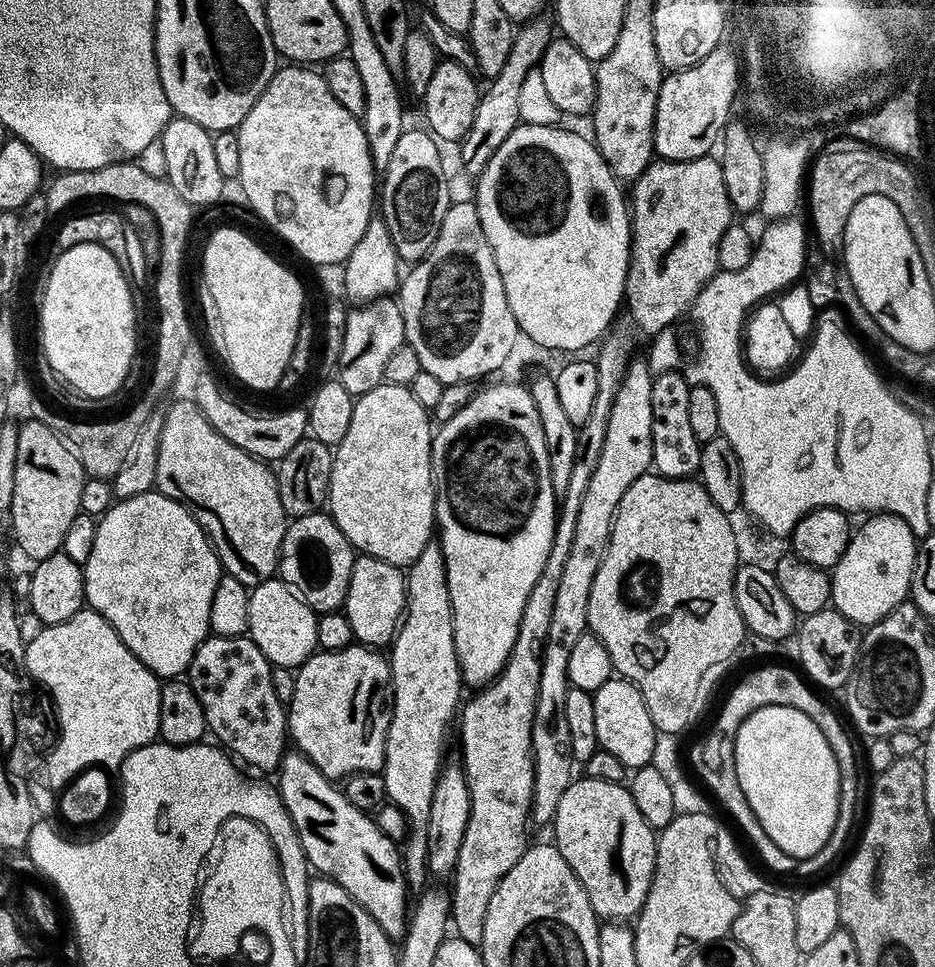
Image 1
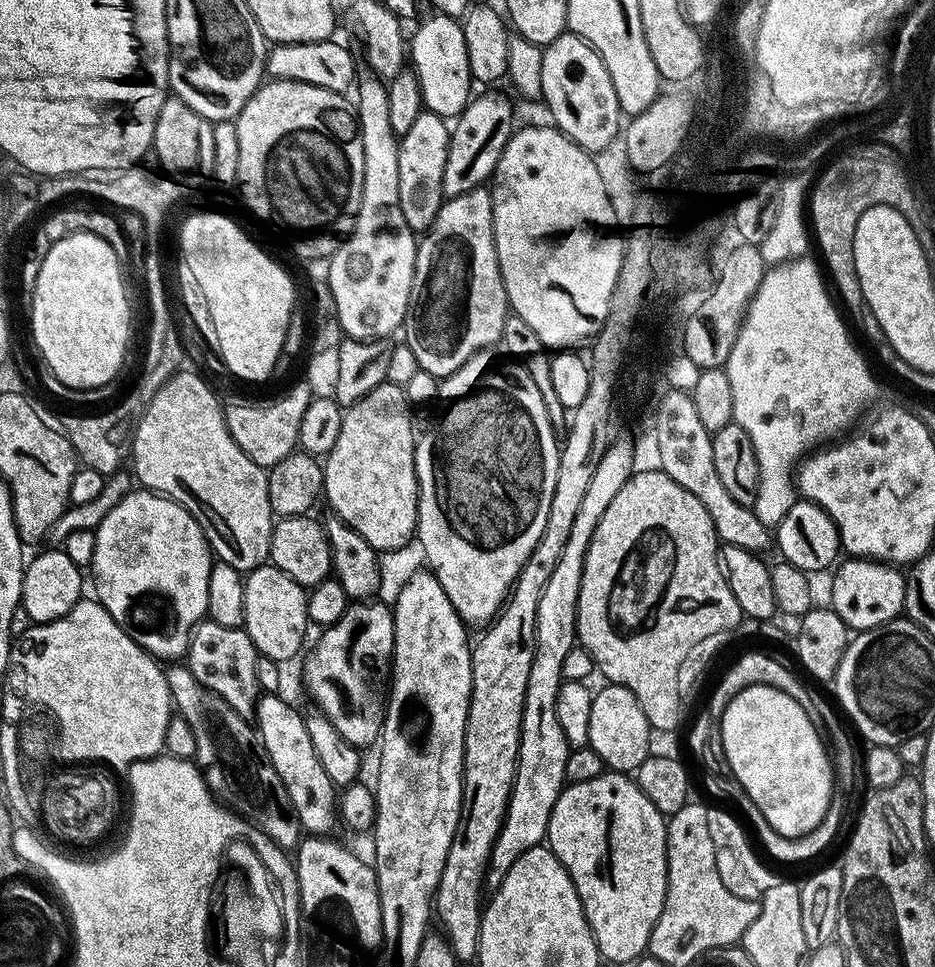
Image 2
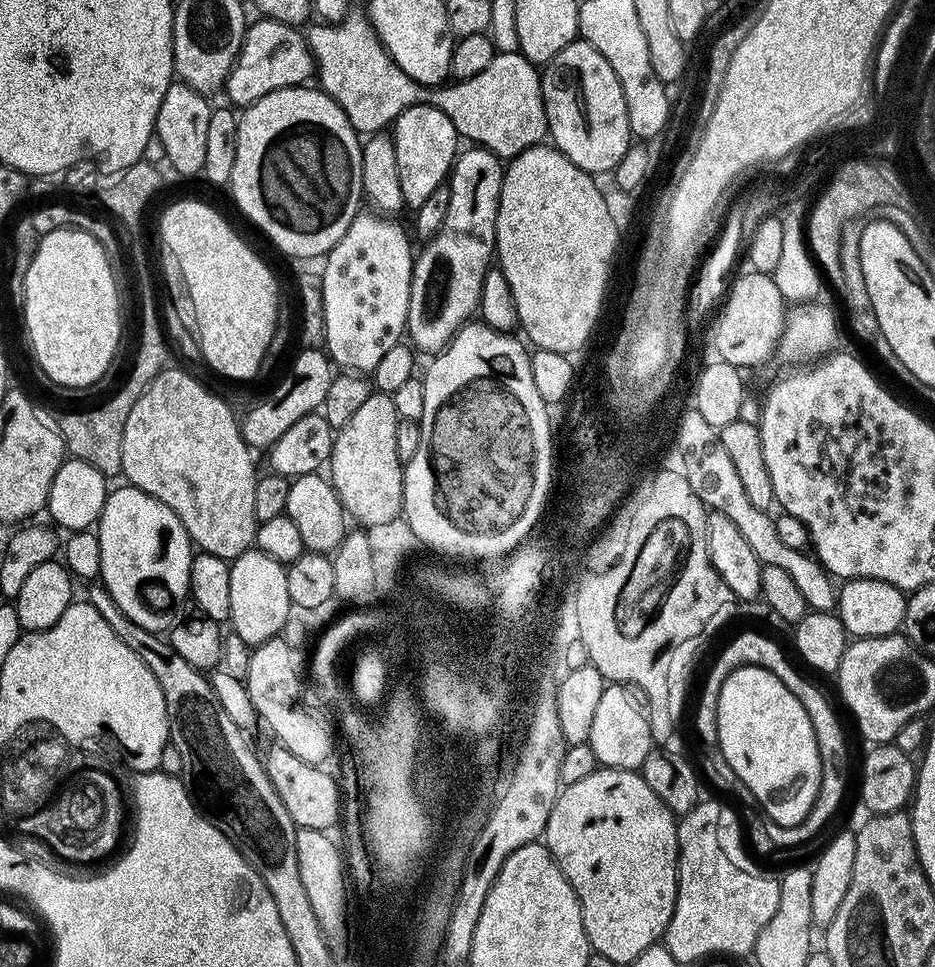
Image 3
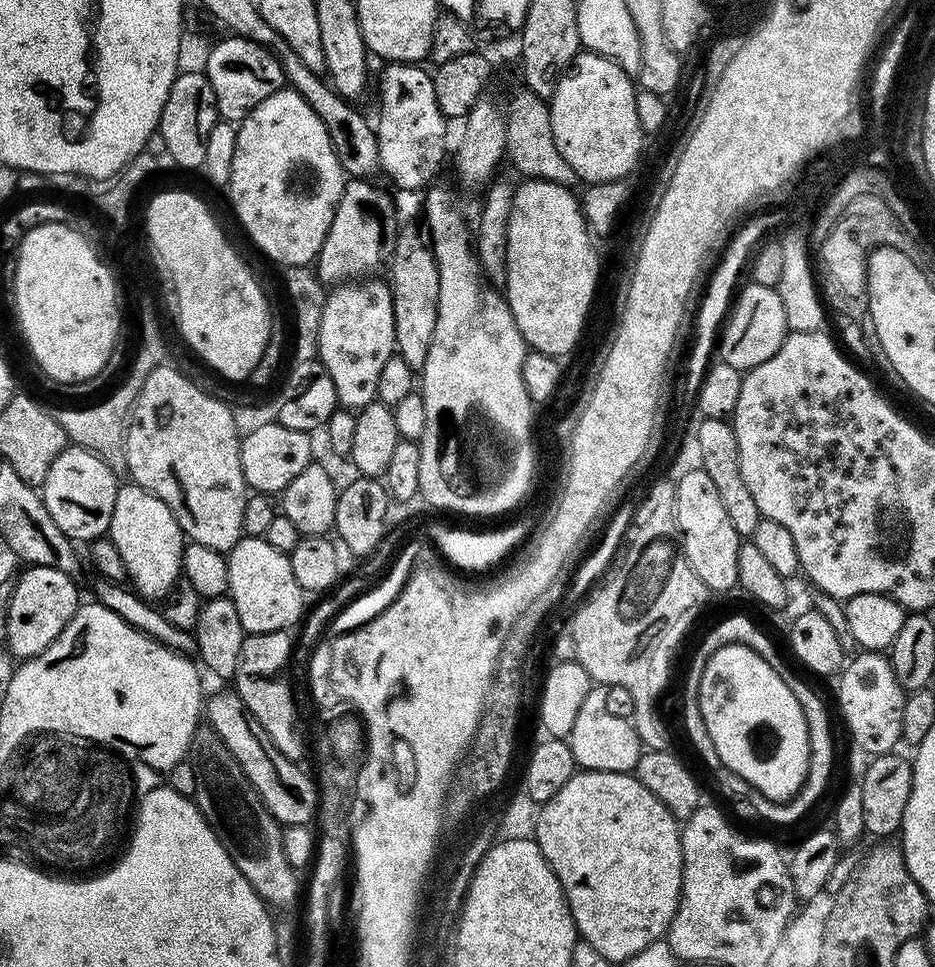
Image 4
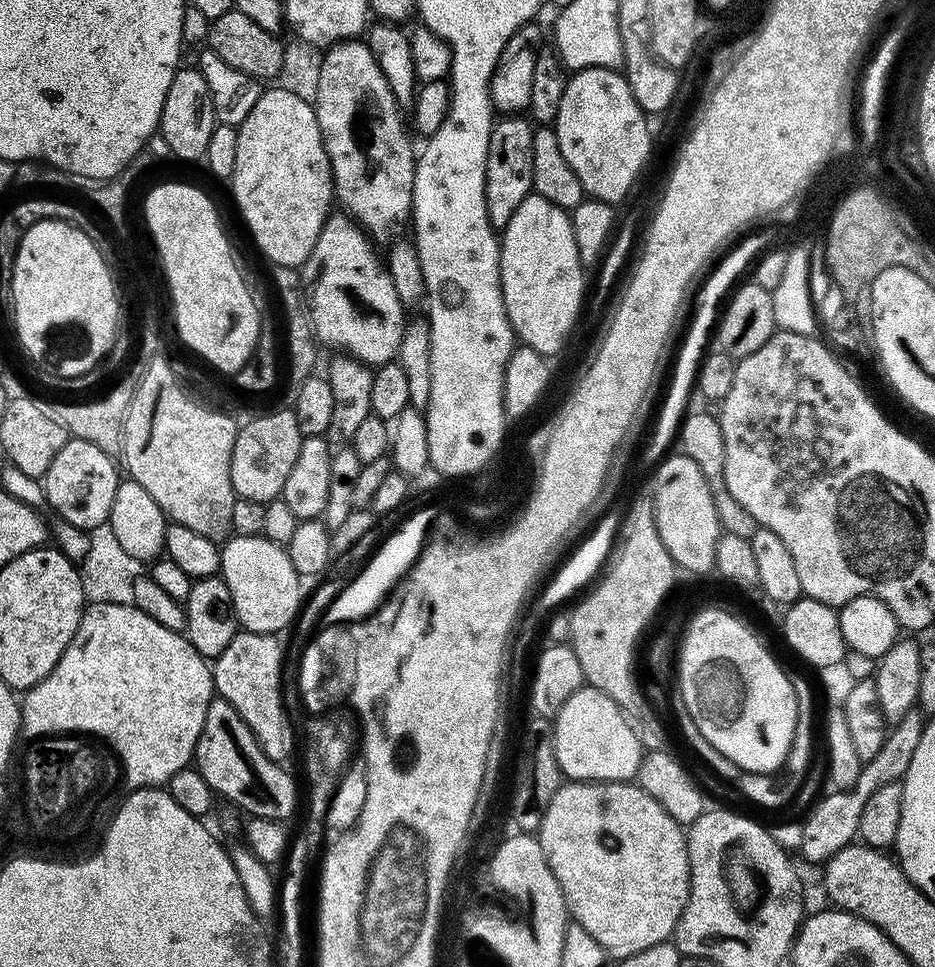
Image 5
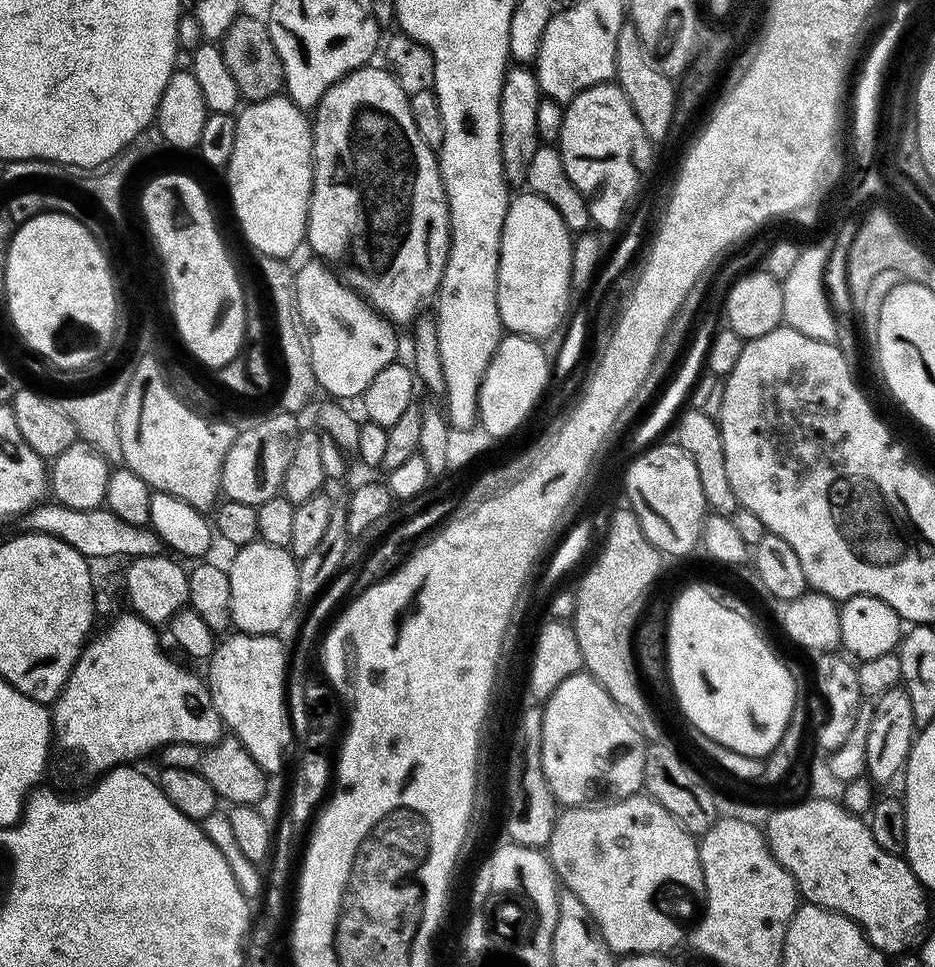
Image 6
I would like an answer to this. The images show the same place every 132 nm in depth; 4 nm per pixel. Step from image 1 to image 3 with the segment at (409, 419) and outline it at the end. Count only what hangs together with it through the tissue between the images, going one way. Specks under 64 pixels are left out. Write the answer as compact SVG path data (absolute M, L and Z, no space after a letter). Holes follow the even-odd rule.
M373 391L366 402L362 402L360 409L350 417L350 422L342 426L335 433L332 442L332 458L330 461L330 479L336 488L338 498L342 502L345 513L357 520L357 525L368 529L390 522L401 515L404 507L404 464L398 458L398 445L394 442L394 433L398 431L400 415L391 395L387 392Z

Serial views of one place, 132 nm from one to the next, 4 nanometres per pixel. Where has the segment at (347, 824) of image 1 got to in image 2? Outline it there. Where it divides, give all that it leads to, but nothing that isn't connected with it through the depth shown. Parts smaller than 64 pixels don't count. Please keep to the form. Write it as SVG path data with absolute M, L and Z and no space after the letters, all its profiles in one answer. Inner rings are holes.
M263 693L257 699L254 720L261 744L286 786L301 827L309 835L331 835L338 826L335 785L314 750L306 718L281 698L277 693Z

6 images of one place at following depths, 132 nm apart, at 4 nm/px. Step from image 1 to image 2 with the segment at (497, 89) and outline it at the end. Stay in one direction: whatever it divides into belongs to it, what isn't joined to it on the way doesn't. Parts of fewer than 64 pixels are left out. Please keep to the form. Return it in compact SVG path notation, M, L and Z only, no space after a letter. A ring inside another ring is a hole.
M484 90L481 96L473 95L451 125L446 170L442 173L445 197L461 196L487 185L502 158L502 150L513 134L512 104L502 93L492 91L496 90Z

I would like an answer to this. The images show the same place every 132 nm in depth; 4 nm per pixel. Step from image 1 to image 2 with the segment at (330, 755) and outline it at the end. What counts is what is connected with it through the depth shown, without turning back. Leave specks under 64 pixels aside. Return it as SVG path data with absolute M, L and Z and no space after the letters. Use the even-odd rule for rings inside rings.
M365 598L359 602L349 603L347 610L331 626L319 633L312 653L304 660L304 684L312 695L312 700L318 712L325 716L350 742L359 750L375 743L384 728L384 713L386 711L386 677L392 667L392 651L394 650L394 618L392 608L381 603L376 598Z

